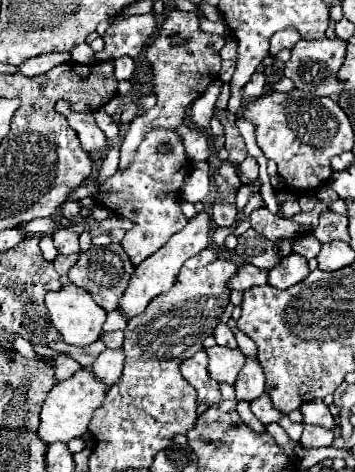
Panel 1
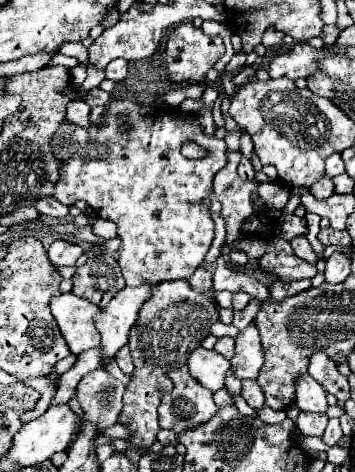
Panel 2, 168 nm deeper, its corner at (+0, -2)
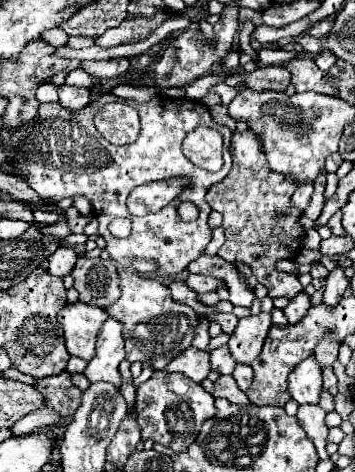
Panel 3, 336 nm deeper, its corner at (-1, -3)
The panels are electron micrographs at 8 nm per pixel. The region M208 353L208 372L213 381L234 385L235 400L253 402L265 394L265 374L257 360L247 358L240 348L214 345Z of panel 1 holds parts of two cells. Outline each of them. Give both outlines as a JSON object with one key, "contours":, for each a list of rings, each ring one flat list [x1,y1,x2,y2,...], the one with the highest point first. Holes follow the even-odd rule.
{"contours":[[[214,345,205,351,209,359,208,372,213,381,234,385,240,370,244,367,246,354,243,354,238,347,233,349,219,345]],[[247,358,234,384,235,400,253,402,265,394,265,374,257,360]]]}

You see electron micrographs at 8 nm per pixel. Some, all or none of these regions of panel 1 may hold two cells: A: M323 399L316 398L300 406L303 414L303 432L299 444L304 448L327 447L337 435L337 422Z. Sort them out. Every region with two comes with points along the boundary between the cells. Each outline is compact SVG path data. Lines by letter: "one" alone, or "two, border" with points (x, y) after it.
A: two, border (303, 424), (320, 425), (336, 432)

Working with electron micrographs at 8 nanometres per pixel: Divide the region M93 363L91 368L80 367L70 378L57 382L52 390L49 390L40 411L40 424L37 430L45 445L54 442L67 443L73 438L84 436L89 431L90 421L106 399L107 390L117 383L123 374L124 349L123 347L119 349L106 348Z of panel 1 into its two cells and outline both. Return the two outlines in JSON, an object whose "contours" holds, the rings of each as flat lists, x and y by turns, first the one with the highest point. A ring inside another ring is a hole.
{"contours":[[[123,347,119,349,106,348,93,362,92,372,99,381,104,382,105,387,111,387,117,383,123,374,125,352]],[[80,367,70,378,57,382,49,390,49,394,43,402,40,411,40,424,37,433,45,445,54,442,70,442,73,438,84,436,88,432,88,426,92,421,94,413,100,408,106,399,109,387,105,387,104,382,99,381,93,374,92,369]]]}

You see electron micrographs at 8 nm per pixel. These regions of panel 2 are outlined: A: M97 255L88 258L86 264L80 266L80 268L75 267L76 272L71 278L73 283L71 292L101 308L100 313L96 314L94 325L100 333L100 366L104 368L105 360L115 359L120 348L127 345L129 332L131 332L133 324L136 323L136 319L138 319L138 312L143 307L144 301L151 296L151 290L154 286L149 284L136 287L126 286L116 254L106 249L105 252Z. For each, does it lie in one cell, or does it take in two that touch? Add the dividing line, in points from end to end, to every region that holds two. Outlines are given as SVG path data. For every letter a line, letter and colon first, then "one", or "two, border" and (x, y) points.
A: two, border (126, 286), (120, 289), (101, 309)

